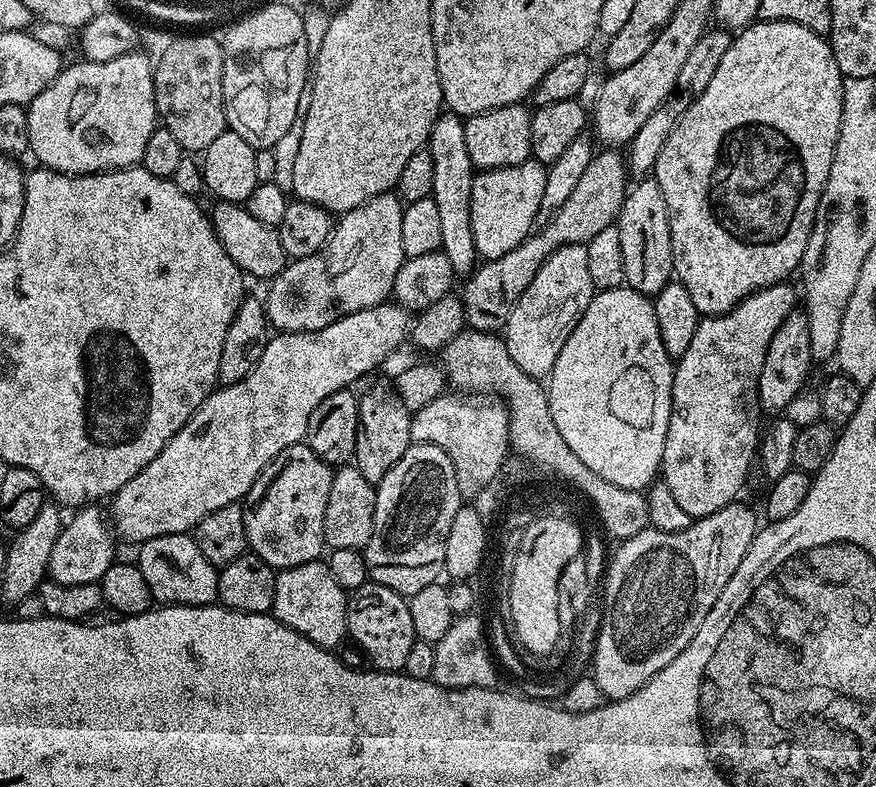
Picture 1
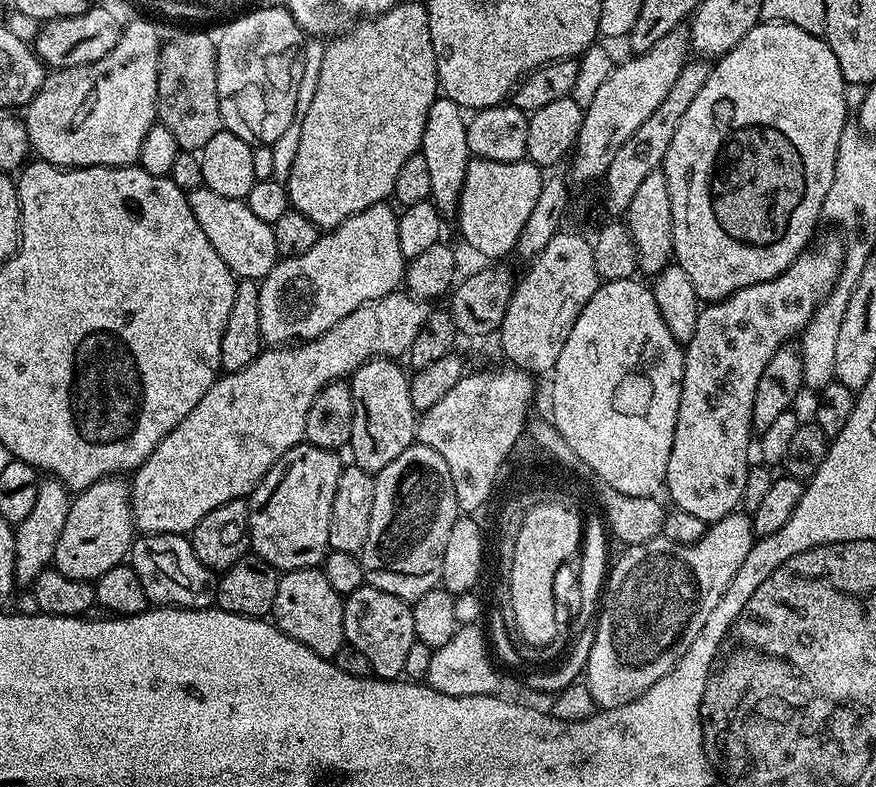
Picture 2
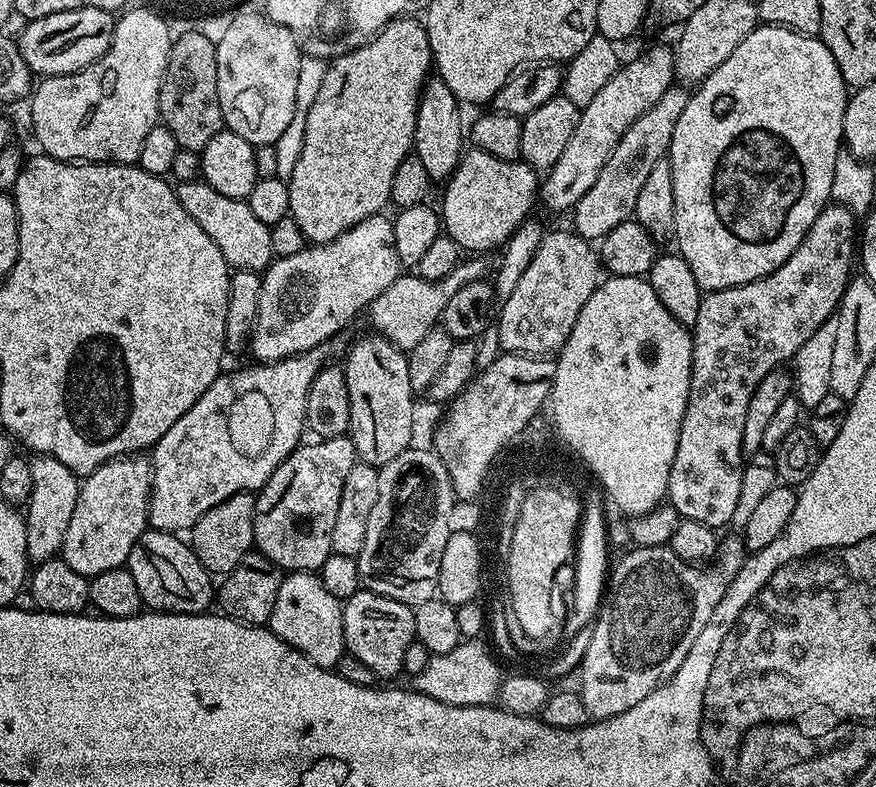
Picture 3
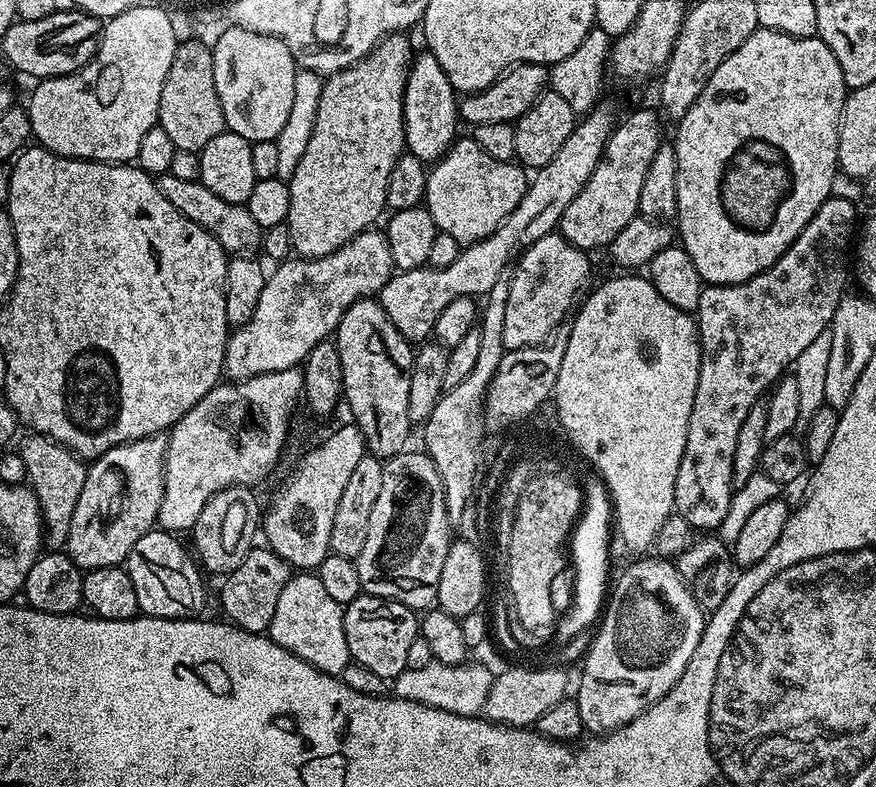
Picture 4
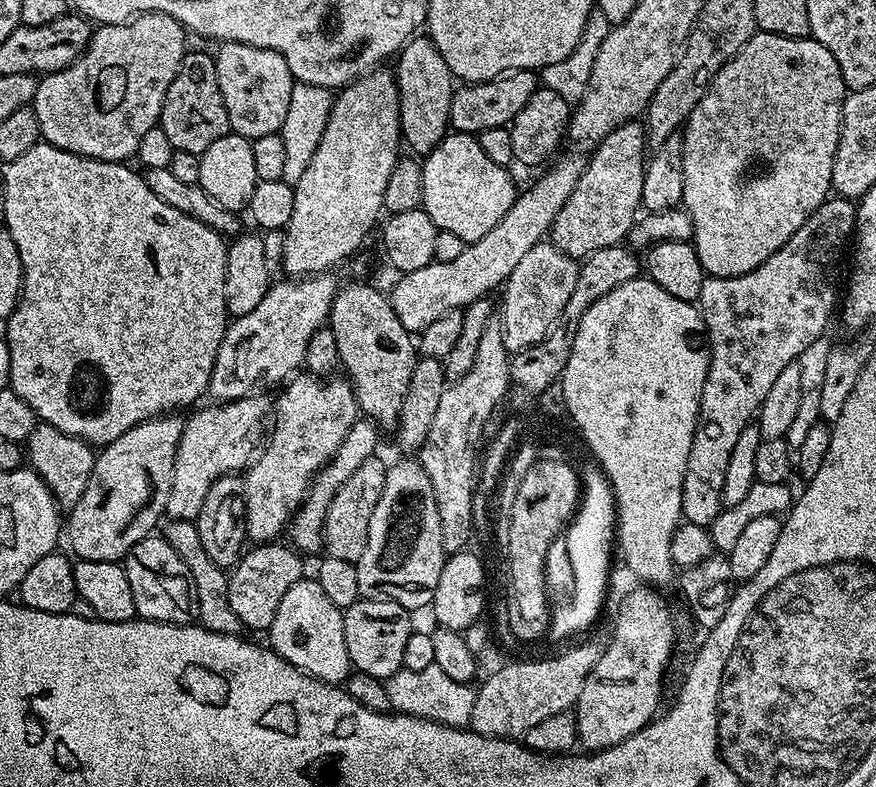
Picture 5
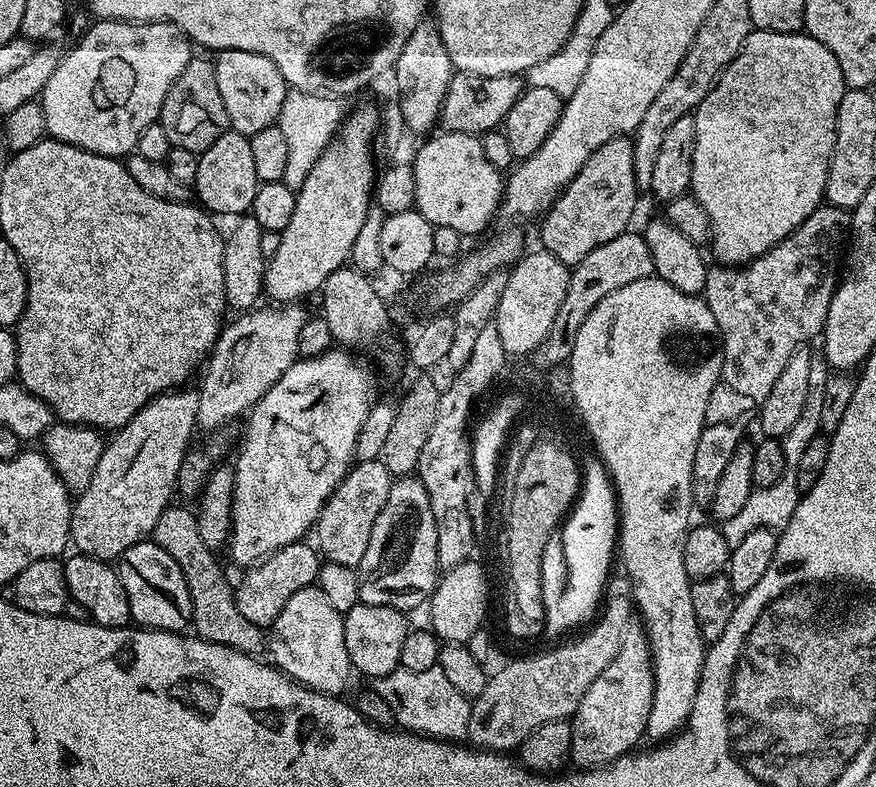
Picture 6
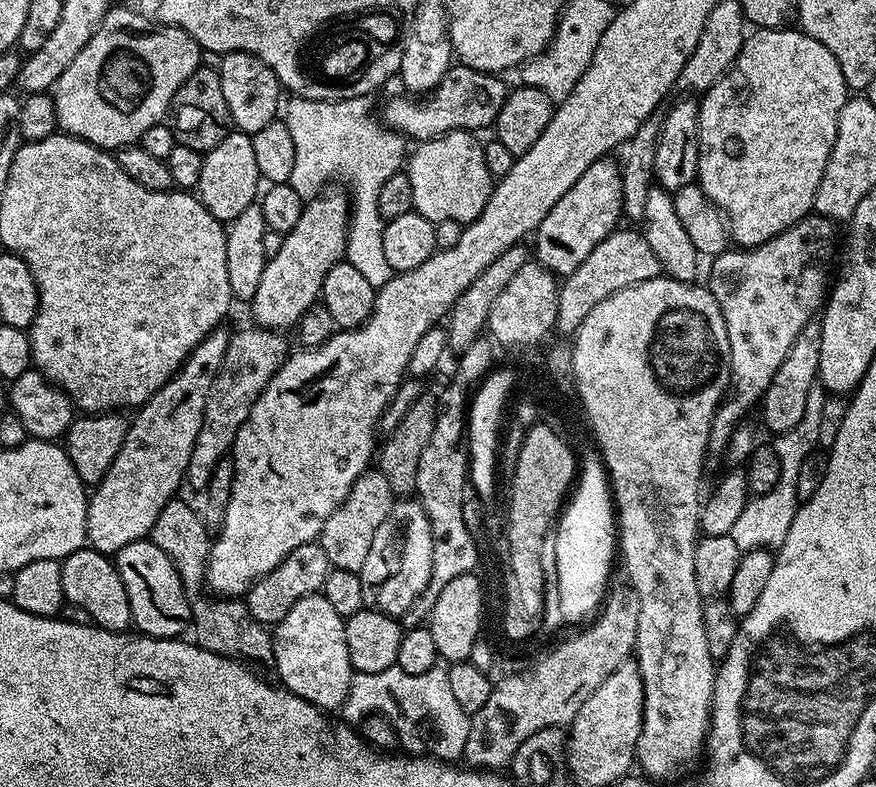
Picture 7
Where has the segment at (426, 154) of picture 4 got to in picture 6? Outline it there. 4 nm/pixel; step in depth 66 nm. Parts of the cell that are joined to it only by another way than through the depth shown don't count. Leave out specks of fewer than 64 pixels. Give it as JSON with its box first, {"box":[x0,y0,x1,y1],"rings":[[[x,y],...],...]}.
{"box":[394,22,454,134],"rings":[[[422,22],[412,31],[410,38],[406,38],[406,46],[402,46],[402,54],[398,54],[394,69],[396,92],[400,95],[400,113],[404,119],[404,127],[409,133],[412,131],[428,134],[437,127],[442,102],[446,98],[452,75],[454,69],[446,54],[446,46],[442,46],[440,29],[435,23]]]}

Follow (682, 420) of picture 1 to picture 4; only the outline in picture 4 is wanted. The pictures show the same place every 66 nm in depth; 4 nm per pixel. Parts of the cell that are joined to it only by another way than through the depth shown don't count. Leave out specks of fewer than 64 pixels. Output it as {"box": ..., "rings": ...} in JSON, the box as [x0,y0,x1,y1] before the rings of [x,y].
{"box":[674,196,858,530],"rings":[[[829,196],[774,266],[744,283],[705,285],[694,313],[700,326],[702,354],[698,390],[694,390],[694,410],[690,410],[686,450],[682,450],[682,462],[678,462],[678,478],[674,478],[675,515],[681,516],[693,530],[719,529],[722,518],[730,515],[738,426],[746,422],[746,414],[761,403],[765,393],[796,363],[798,354],[802,354],[802,350],[806,350],[806,346],[831,325],[840,300],[846,294],[844,283],[848,280],[848,272],[850,276],[848,243],[851,240],[853,243],[858,228],[856,207],[851,200]]]}

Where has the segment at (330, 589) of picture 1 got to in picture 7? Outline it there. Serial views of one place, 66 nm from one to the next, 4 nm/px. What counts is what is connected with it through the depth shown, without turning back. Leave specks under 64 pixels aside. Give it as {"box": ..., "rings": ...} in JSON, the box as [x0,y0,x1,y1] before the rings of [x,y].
{"box":[272,594,352,710],"rings":[[[317,594],[294,602],[286,618],[275,624],[272,632],[275,675],[280,676],[279,683],[298,694],[298,698],[325,710],[339,710],[344,705],[352,681],[344,621],[345,617],[339,616],[322,594]]]}

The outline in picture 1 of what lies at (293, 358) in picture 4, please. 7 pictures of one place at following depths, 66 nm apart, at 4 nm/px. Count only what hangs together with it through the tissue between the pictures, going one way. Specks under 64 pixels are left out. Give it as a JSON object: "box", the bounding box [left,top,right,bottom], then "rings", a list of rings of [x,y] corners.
{"box":[266,191,406,333],"rings":[[[395,191],[378,194],[362,202],[362,206],[343,213],[335,221],[330,238],[318,251],[293,259],[277,276],[272,277],[266,295],[269,325],[277,333],[313,332],[322,330],[322,326],[330,326],[330,322],[346,314],[385,303],[392,296],[394,278],[398,278],[398,270],[406,259],[402,250],[403,213],[404,204]]]}

